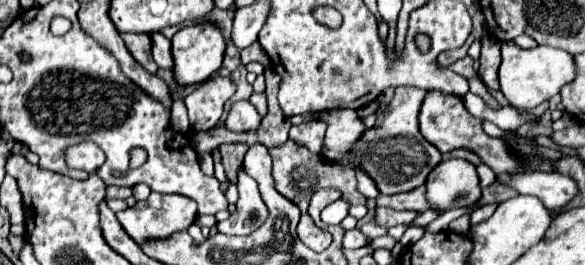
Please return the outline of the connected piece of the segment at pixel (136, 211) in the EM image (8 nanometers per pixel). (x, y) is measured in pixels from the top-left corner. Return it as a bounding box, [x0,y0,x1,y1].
[116,193,196,243]

